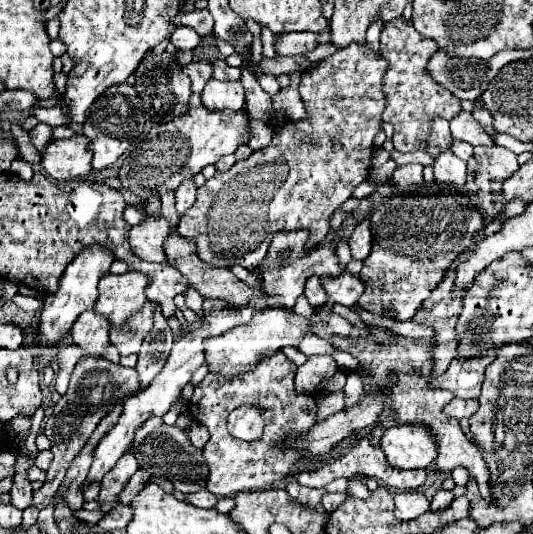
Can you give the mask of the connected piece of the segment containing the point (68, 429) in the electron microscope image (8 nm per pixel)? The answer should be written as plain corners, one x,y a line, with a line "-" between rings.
83,357
75,365
67,393
55,403
53,413
47,417
45,427
43,427
43,433
51,441
51,451
53,451
55,459
53,459
51,467
47,469
47,479
43,483
43,487
34,492
31,505
34,510
41,510
53,501
55,493
59,491
61,481
65,479
65,473
71,465
71,459
85,445
89,435
95,431
97,423
113,409
113,405
119,405
117,403
119,399
139,391
139,387
141,387
141,383
139,383
139,377
137,377
137,369
113,365
111,361
97,359
97,357

